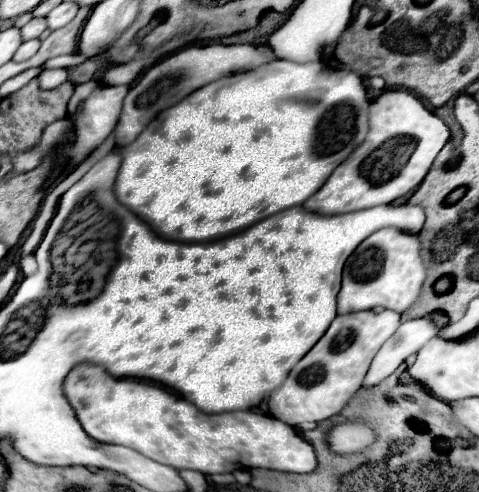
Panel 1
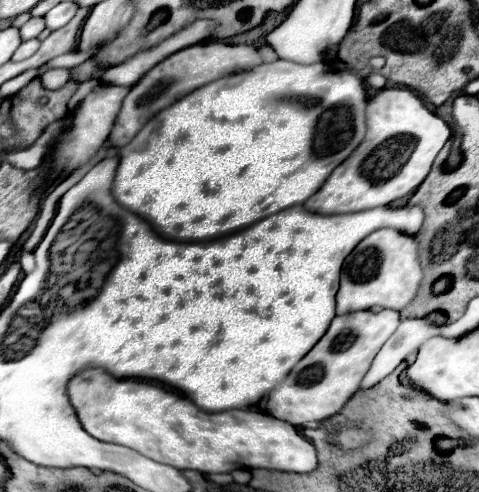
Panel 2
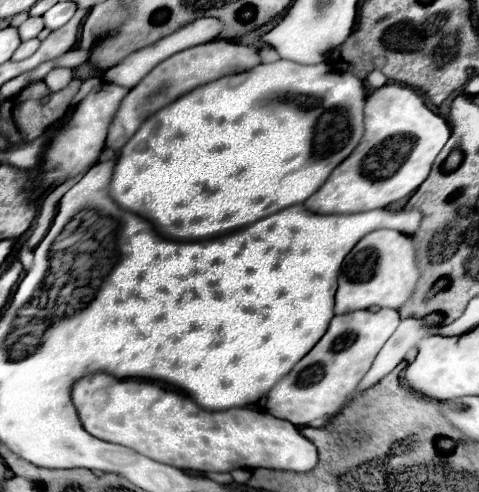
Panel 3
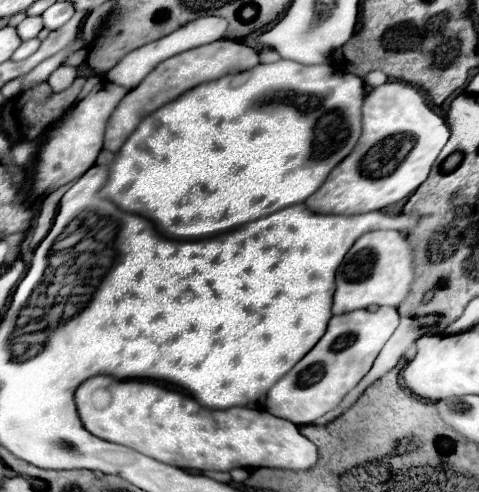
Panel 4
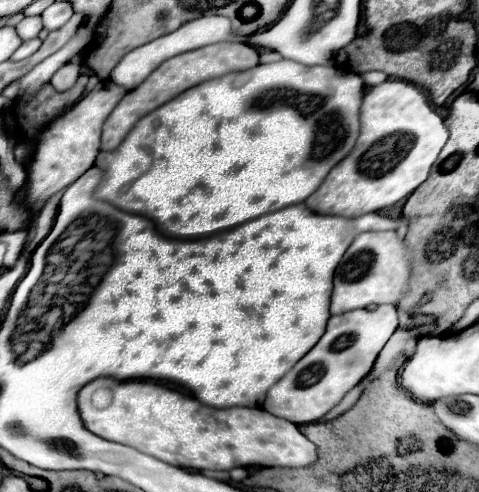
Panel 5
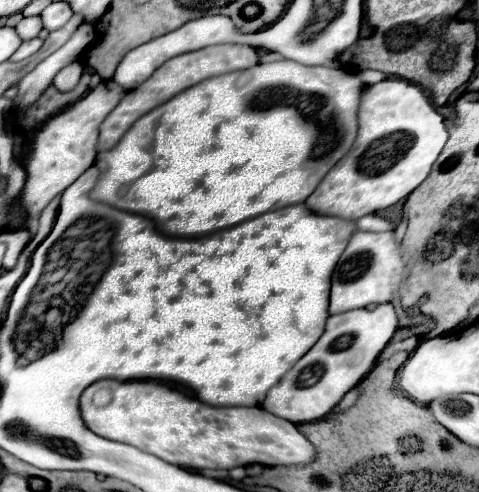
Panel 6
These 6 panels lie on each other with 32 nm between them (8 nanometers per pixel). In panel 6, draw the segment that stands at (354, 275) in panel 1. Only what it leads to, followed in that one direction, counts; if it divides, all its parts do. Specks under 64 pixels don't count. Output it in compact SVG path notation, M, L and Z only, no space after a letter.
M356 232L342 252L330 288L330 314L392 302L404 280L404 260L394 232Z

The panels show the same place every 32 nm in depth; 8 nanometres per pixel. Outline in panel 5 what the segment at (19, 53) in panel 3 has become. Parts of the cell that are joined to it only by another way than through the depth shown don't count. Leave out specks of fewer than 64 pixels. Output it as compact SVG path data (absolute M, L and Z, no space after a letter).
M32 38L32 40L26 40L26 42L22 42L22 46L12 54L12 58L10 60L24 60L24 58L28 58L28 56L32 56L38 48L40 48L40 44L42 44L42 40L40 38Z

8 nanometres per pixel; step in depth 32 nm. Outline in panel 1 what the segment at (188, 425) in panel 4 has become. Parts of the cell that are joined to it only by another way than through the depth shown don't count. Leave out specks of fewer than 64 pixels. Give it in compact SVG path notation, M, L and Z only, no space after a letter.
M80 364L68 374L68 380L64 382L64 394L68 402L74 406L82 428L94 440L134 448L140 454L160 464L168 464L176 470L188 468L210 476L220 472L234 472L238 468L270 468L280 472L312 472L316 468L314 448L292 426L268 414L254 414L244 410L224 414L204 414L192 402L184 400L182 396L174 396L162 390L160 386L142 380L114 378L102 366L92 364Z

